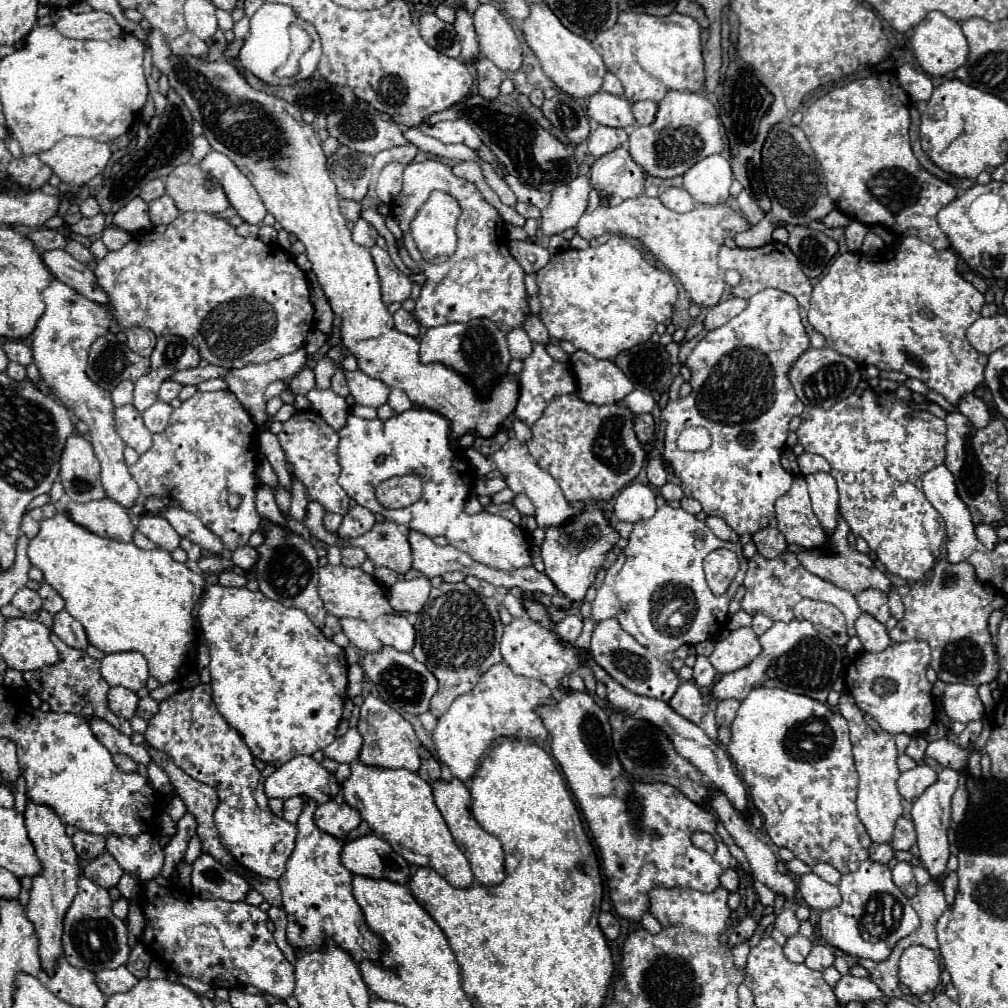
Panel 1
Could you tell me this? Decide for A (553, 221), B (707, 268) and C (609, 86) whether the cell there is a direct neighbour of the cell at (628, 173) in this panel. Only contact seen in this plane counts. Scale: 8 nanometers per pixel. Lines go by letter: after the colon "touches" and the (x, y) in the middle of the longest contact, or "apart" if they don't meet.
A: touches (590, 182)
B: touches (626, 199)
C: apart

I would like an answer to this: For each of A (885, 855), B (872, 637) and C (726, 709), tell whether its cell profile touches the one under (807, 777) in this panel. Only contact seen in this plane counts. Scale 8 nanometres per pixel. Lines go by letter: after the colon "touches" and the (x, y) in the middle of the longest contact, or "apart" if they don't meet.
A: touches (868, 850)
B: apart
C: touches (736, 714)

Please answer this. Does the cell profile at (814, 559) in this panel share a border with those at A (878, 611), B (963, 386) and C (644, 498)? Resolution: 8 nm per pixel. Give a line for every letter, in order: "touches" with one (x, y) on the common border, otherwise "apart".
A: touches (872, 588)
B: apart
C: apart

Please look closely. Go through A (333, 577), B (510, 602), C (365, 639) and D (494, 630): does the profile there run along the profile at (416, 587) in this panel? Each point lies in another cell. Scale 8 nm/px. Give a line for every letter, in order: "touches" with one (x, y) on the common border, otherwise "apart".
A: touches (396, 608)
B: apart
C: apart
D: touches (425, 602)

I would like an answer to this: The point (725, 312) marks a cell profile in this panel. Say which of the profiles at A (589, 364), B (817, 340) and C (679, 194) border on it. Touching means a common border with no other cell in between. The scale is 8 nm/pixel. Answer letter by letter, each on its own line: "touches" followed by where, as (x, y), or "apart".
A: apart
B: touches (738, 297)
C: apart

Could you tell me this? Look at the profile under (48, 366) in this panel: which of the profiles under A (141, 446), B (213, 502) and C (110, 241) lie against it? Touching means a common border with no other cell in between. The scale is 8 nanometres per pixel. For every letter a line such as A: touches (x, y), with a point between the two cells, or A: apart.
A: touches (114, 418)
B: touches (137, 490)
C: apart

